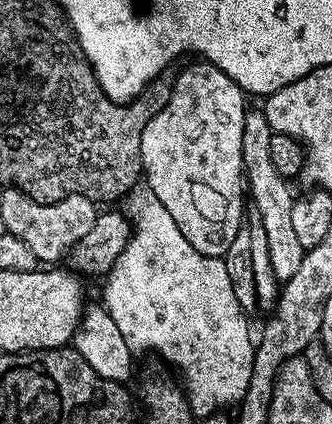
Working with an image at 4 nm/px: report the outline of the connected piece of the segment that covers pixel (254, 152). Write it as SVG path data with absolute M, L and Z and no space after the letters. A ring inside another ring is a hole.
M247 109L244 116L244 140L242 141L244 180L248 185L249 197L251 194L253 198L252 207L260 212L265 234L268 236L272 272L275 274L275 280L283 284L299 271L306 249L300 244L292 224L292 204L296 197L295 191L290 191L291 183L284 176L280 176L280 172L276 172L276 167L272 165L270 144L272 144L272 131L265 113L261 109Z

